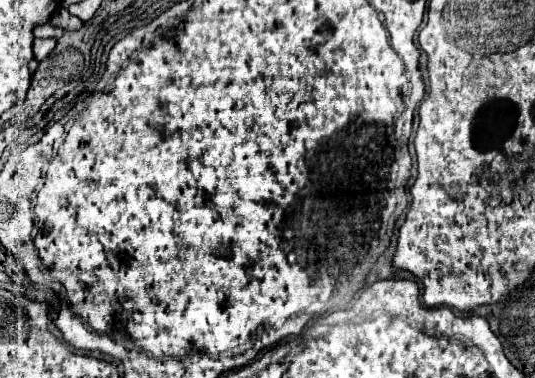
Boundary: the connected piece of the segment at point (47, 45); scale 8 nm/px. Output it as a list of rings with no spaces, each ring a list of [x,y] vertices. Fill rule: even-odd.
[[[34,39],[34,55],[36,55],[36,61],[42,61],[46,59],[56,47],[56,39]]]

